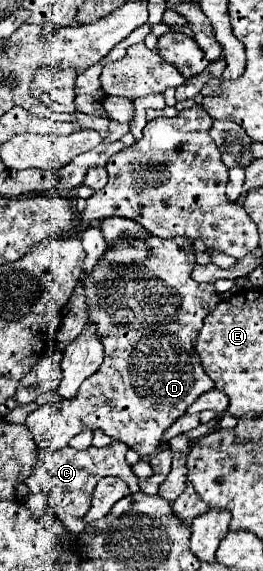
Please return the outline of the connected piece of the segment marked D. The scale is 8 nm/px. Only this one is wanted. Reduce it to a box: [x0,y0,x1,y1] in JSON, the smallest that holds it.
[25,235,221,455]

